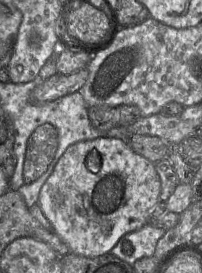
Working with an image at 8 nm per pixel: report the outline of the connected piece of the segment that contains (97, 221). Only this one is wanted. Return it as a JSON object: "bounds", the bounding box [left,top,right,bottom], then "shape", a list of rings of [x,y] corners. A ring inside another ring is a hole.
{"bounds":[38,137,160,257],"shape":[[[99,137],[66,149],[42,186],[38,204],[71,253],[97,257],[109,253],[127,233],[149,223],[160,192],[155,163],[135,153],[126,139]]]}

